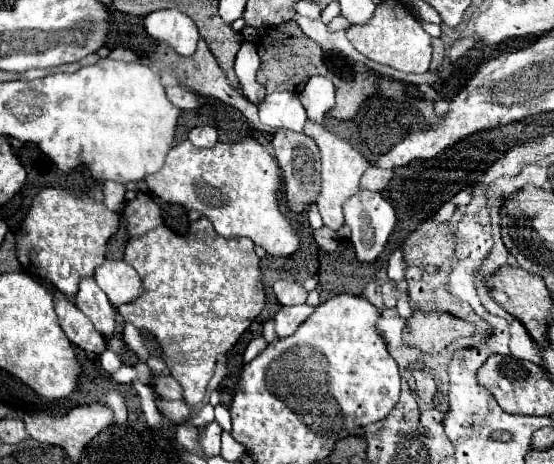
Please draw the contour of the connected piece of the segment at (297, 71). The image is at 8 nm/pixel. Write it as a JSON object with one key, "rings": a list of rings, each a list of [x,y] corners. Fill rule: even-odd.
{"rings":[[[290,20],[282,26],[278,26],[282,32],[288,32],[292,36],[292,42],[288,44],[282,44],[282,42],[274,42],[274,46],[258,46],[258,54],[260,54],[260,68],[258,68],[258,74],[256,74],[256,80],[266,88],[266,94],[272,94],[272,92],[292,92],[292,94],[298,94],[308,76],[328,76],[328,68],[324,66],[322,62],[322,48],[310,40],[296,24],[296,20]]]}

